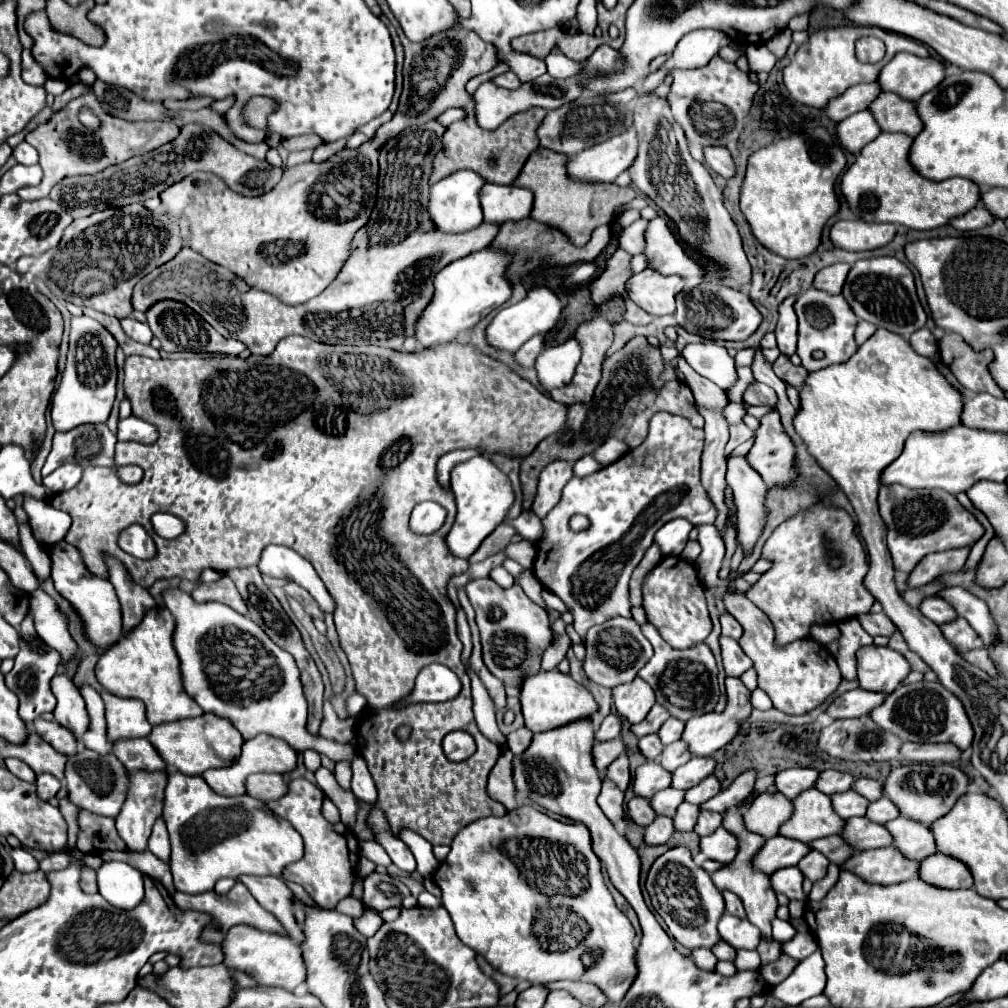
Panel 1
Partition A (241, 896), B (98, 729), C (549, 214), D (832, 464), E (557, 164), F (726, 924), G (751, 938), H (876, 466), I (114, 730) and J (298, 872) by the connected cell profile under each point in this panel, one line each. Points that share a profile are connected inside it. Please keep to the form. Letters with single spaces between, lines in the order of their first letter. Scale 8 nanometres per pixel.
A
B
C E
D H
F G
I
J

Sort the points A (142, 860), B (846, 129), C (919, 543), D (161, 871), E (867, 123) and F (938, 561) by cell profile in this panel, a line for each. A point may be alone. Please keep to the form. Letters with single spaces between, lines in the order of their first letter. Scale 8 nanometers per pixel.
A D
B E
C
F

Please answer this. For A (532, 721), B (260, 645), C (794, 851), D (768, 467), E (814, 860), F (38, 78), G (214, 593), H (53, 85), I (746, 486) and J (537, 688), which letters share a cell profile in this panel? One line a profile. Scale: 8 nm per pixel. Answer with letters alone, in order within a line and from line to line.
A J
B
C
D
E
F
G
H
I

